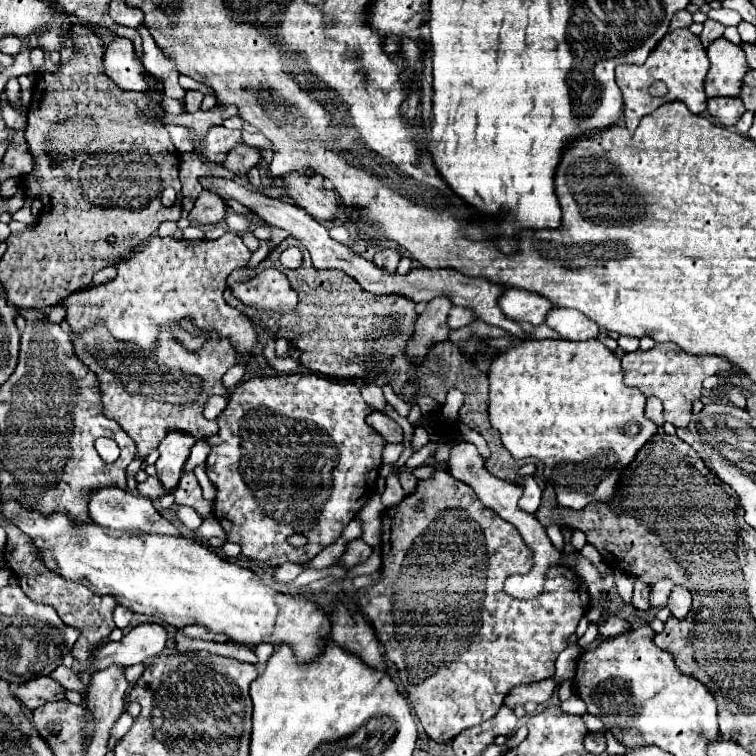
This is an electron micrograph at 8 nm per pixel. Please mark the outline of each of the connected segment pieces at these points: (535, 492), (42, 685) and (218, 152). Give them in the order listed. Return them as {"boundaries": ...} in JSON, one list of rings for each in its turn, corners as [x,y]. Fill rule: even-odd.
{"boundaries":[[[[527,476],[523,482],[523,496],[519,498],[519,508],[525,512],[535,512],[539,508],[539,500],[541,500],[541,490],[537,482],[531,476]]],[[[49,676],[47,678],[33,678],[33,680],[25,682],[23,686],[19,686],[15,692],[17,692],[17,698],[29,710],[35,710],[35,708],[43,706],[43,702],[65,700],[65,688]]],[[[213,126],[207,132],[207,140],[203,142],[203,156],[211,162],[223,162],[225,152],[233,148],[233,132],[227,132],[225,126]]]]}

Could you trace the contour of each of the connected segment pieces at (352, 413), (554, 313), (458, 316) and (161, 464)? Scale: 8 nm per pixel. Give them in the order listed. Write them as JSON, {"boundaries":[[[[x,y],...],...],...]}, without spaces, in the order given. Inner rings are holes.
{"boundaries":[[[[291,372],[291,374],[283,374],[283,376],[269,376],[269,378],[253,376],[253,378],[237,384],[237,388],[233,388],[233,392],[227,400],[227,408],[217,418],[219,432],[215,436],[207,438],[207,442],[211,444],[211,452],[207,456],[207,476],[213,482],[213,486],[217,488],[217,496],[213,500],[213,514],[219,520],[219,524],[223,526],[227,542],[235,542],[241,546],[241,556],[251,558],[251,550],[261,550],[259,558],[255,558],[255,560],[259,560],[259,562],[263,560],[267,566],[277,566],[283,562],[307,564],[323,548],[327,548],[341,536],[345,524],[349,524],[357,516],[357,512],[365,506],[367,498],[375,494],[375,480],[377,480],[379,468],[381,468],[381,452],[383,452],[383,446],[387,444],[387,442],[383,442],[381,434],[371,430],[365,422],[365,418],[367,418],[367,414],[371,414],[371,410],[375,410],[375,408],[371,408],[361,398],[359,384],[355,380],[333,380],[323,374],[313,374],[313,372],[295,372],[295,374]],[[293,534],[305,536],[307,544],[299,546],[299,548],[289,544],[287,538]]],[[[555,308],[547,314],[545,324],[553,330],[557,330],[565,340],[591,340],[597,338],[599,334],[599,326],[591,320],[587,320],[585,314],[577,312],[577,310],[561,310]]],[[[453,306],[451,312],[449,312],[449,326],[455,330],[455,328],[461,328],[461,326],[467,326],[475,320],[475,314],[471,310],[465,310],[465,308],[457,308]]],[[[169,432],[159,444],[161,456],[155,462],[155,466],[157,466],[157,478],[161,480],[167,492],[173,492],[177,488],[193,444],[195,444],[195,438],[183,432]]]]}

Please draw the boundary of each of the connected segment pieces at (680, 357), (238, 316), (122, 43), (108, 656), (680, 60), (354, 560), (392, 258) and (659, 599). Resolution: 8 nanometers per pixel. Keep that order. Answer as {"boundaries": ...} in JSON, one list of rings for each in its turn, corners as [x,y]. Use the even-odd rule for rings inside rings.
{"boundaries":[[[[657,344],[653,350],[647,352],[627,352],[621,360],[625,370],[625,384],[631,388],[639,388],[647,398],[659,398],[663,404],[665,422],[671,422],[675,428],[685,428],[689,424],[691,404],[693,400],[701,398],[703,380],[719,372],[731,374],[733,370],[733,366],[719,356],[691,356],[673,344]]],[[[227,232],[219,240],[173,240],[173,238],[149,238],[145,246],[135,250],[131,258],[115,264],[119,276],[103,286],[91,290],[77,290],[61,304],[67,308],[67,324],[71,332],[79,334],[103,322],[109,332],[123,340],[149,350],[155,346],[161,326],[169,326],[175,338],[189,350],[203,346],[203,336],[191,336],[179,328],[179,320],[191,318],[197,328],[213,328],[221,338],[229,338],[239,352],[255,352],[257,334],[245,314],[229,306],[223,300],[223,290],[229,272],[249,262],[251,252],[243,240]]],[[[117,38],[113,44],[105,50],[105,70],[111,80],[115,80],[117,86],[123,90],[133,92],[151,92],[151,90],[163,90],[163,84],[157,80],[155,84],[147,82],[147,70],[137,60],[137,54],[133,50],[131,40]]],[[[143,624],[131,628],[119,642],[107,642],[95,650],[91,668],[105,670],[107,666],[133,666],[157,656],[165,648],[167,632],[157,624]]],[[[687,28],[669,32],[657,44],[657,48],[649,54],[649,58],[643,66],[629,66],[629,64],[617,66],[615,74],[617,74],[617,84],[619,84],[619,88],[623,92],[623,100],[625,100],[627,130],[633,134],[643,116],[647,116],[653,110],[657,110],[659,106],[663,106],[667,102],[675,102],[675,100],[683,102],[693,114],[703,114],[707,110],[707,96],[703,90],[707,72],[709,72],[707,52],[705,52],[699,36],[691,34]],[[657,84],[663,84],[667,88],[667,94],[657,94],[655,92]]],[[[355,540],[355,542],[351,542],[351,544],[347,546],[345,556],[343,556],[345,568],[349,570],[349,568],[353,568],[355,564],[365,562],[365,560],[371,556],[371,552],[373,552],[373,548],[371,548],[369,544],[365,544],[363,540]]],[[[379,250],[373,258],[373,262],[387,272],[395,272],[399,260],[401,260],[401,254],[397,250]]],[[[659,580],[649,588],[649,608],[663,608],[673,584],[671,580]]]]}

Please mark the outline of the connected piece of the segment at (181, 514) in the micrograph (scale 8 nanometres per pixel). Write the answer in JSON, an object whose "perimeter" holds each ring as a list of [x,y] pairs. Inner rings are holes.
{"perimeter":[[[175,506],[175,514],[181,520],[181,524],[185,524],[191,530],[197,530],[203,522],[203,518],[193,508],[187,508],[187,506]]]}

